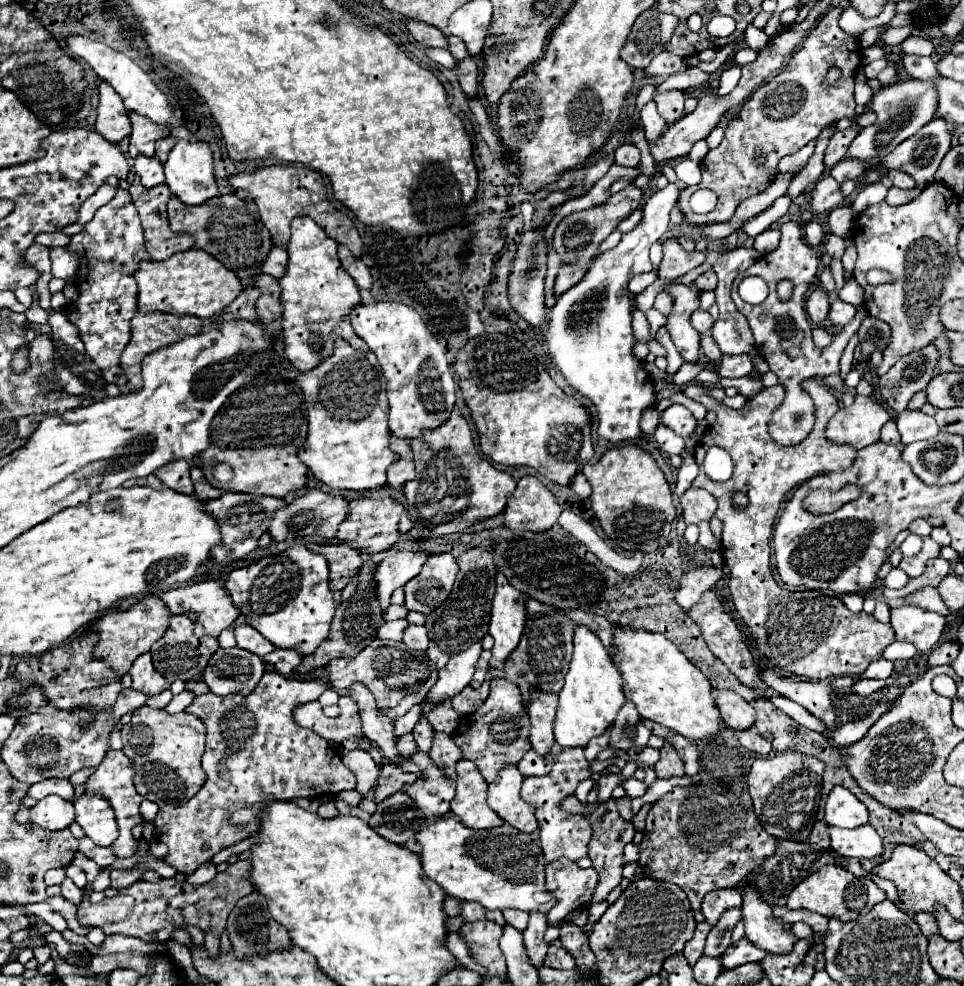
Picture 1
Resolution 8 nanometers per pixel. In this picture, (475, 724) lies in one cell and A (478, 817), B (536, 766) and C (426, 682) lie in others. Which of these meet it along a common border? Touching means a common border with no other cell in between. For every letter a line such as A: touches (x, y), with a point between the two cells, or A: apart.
A: touches (477, 769)
B: touches (523, 756)
C: apart

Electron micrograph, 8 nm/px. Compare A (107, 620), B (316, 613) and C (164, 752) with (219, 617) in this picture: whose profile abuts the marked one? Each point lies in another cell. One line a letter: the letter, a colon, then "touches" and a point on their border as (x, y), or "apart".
A: touches (164, 604)
B: touches (231, 599)
C: apart

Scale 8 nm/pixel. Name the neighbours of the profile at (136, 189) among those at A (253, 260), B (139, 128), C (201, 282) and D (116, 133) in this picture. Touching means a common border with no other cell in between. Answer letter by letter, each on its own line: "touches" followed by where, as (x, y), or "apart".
A: touches (172, 229)
B: apart
C: touches (172, 255)
D: apart

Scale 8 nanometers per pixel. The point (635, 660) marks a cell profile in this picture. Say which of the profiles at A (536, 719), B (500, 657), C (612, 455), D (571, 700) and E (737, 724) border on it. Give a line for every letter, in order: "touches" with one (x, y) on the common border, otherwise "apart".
A: apart
B: apart
C: apart
D: touches (620, 676)
E: touches (718, 712)

